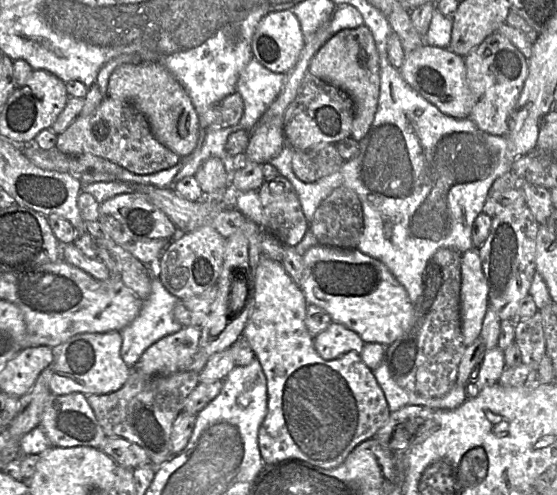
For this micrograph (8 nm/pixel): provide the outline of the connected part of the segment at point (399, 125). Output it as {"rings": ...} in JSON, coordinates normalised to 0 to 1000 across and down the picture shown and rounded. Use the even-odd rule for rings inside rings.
{"rings":[[[684,107],[684,113],[677,224],[662,265],[645,285],[645,305],[636,319],[621,323],[607,345],[560,370],[540,366],[526,347],[528,301],[517,291],[483,329],[526,374],[553,446],[553,465],[540,489],[528,499],[535,513],[544,515],[573,493],[555,467],[555,451],[576,408],[603,380],[627,380],[641,392],[654,434],[654,465],[639,501],[688,529],[727,582],[743,618],[756,596],[759,547],[786,503],[813,501],[831,513],[851,501],[846,481],[849,451],[867,428],[887,366],[916,343],[923,321],[912,307],[905,275],[882,273],[862,263],[842,238],[820,240],[794,228],[724,160],[718,143],[698,125],[697,109]]]}

